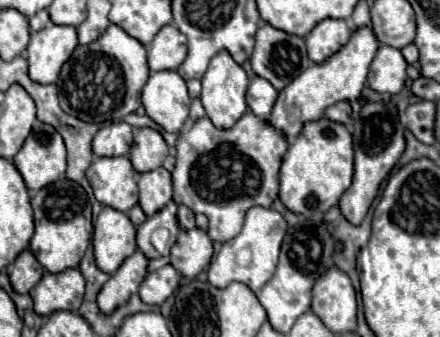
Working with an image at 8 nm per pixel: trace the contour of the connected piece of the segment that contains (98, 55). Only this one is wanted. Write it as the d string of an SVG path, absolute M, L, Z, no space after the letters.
M110 24L102 38L92 44L78 46L68 62L62 66L60 78L56 82L60 94L60 108L80 118L82 122L112 124L120 122L124 116L140 108L140 92L148 78L146 48L132 36L128 36L120 26Z

